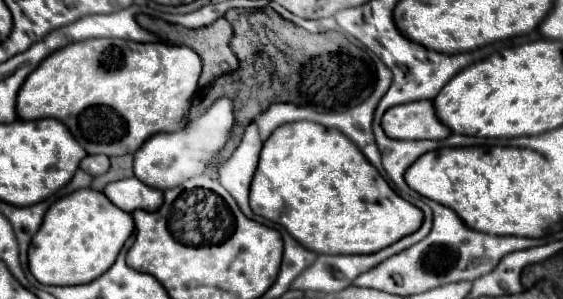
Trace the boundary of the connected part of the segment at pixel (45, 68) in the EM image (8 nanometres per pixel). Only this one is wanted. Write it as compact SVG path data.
M95 38L95 40L83 40L69 44L51 56L47 56L25 80L17 94L17 116L21 120L41 120L41 118L55 118L61 120L75 140L85 148L87 154L105 154L105 156L123 156L123 154L133 154L149 136L157 132L177 132L187 124L187 114L191 106L191 98L197 92L197 80L201 76L201 58L187 46L169 46L163 42L153 42L153 44L139 44L139 42L129 42L129 40L119 40L119 38Z

